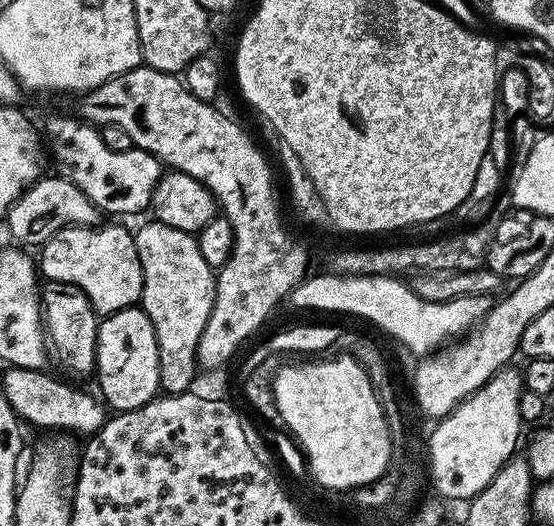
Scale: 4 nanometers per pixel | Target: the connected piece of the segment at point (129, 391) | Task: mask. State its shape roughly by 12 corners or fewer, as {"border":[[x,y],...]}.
{"border":[[124,308],[97,325],[99,396],[114,413],[161,387],[151,318]]}

